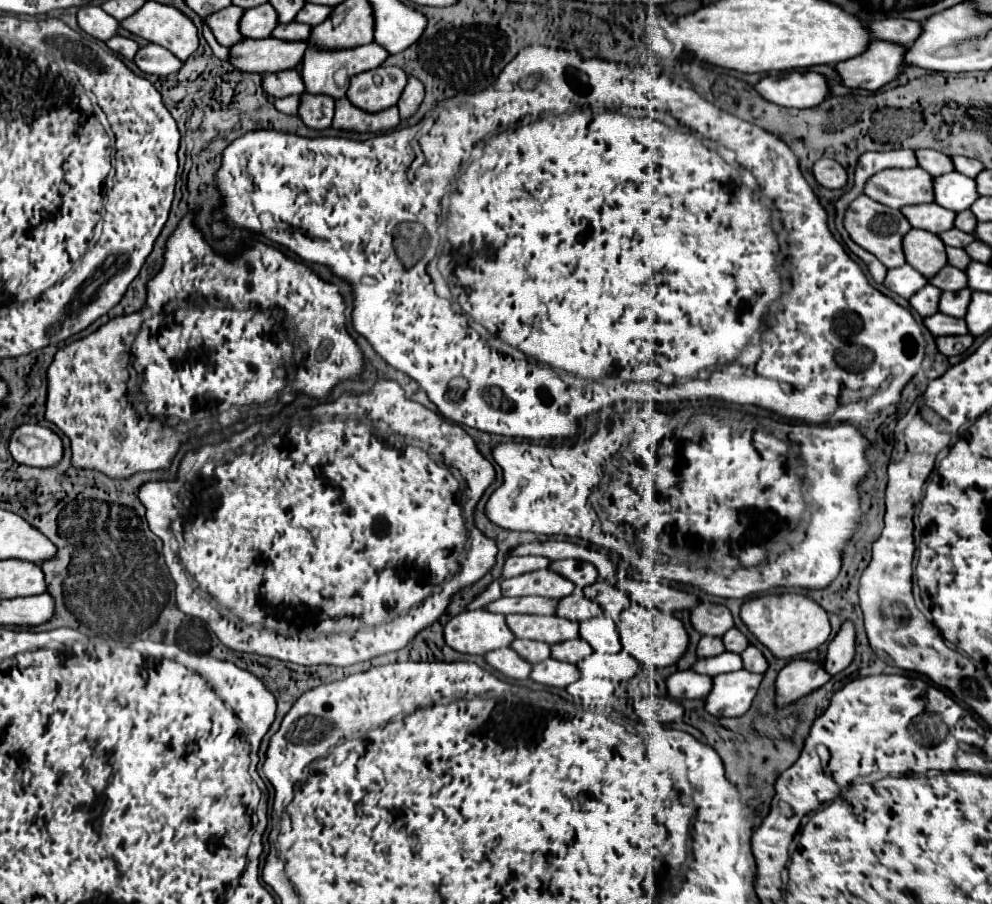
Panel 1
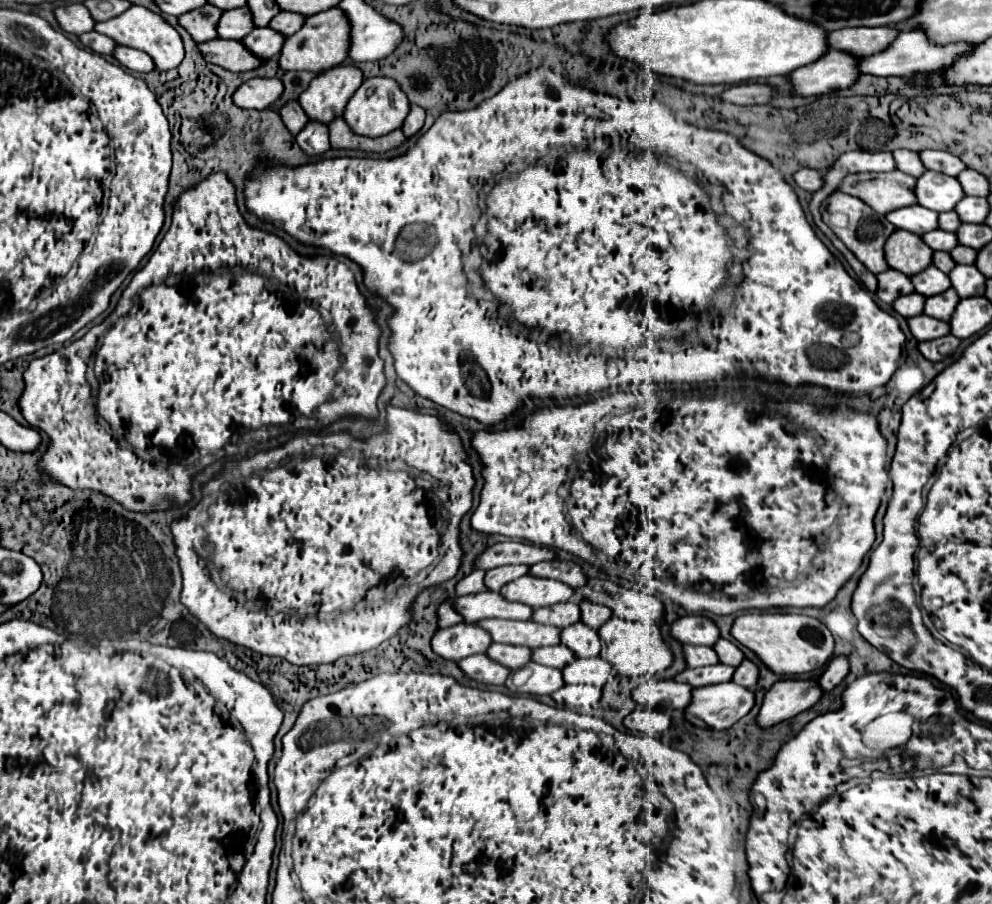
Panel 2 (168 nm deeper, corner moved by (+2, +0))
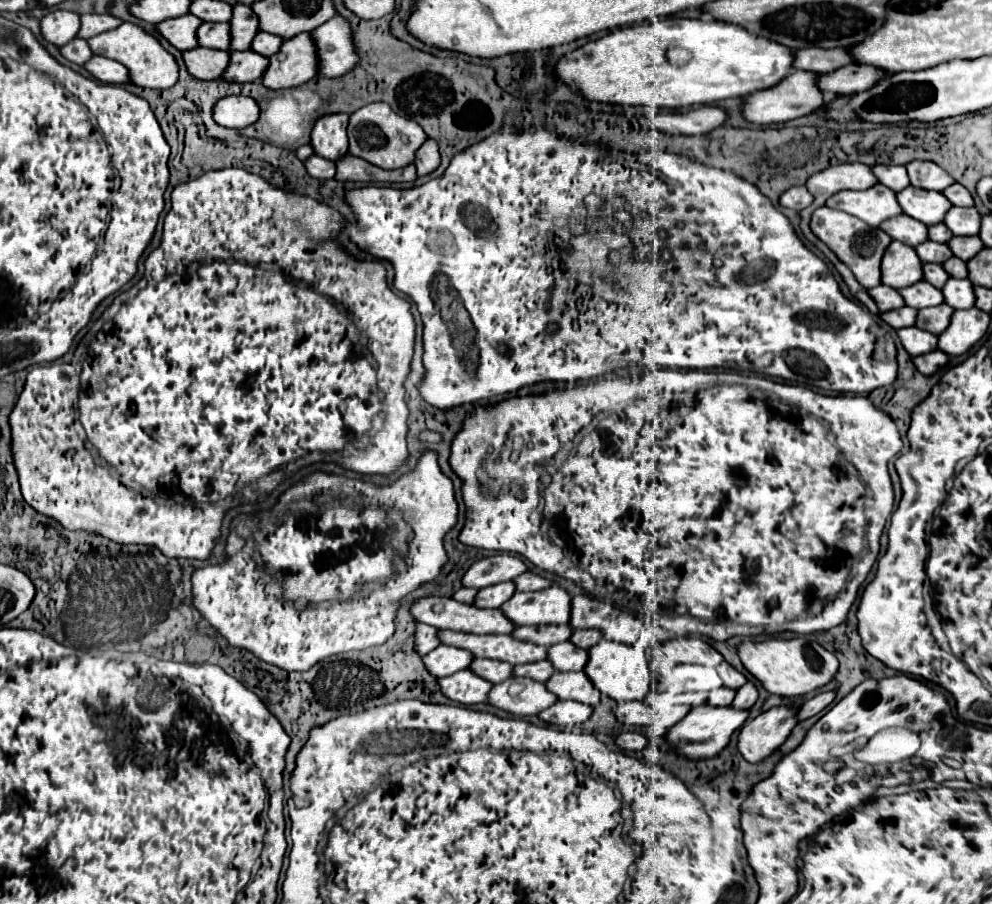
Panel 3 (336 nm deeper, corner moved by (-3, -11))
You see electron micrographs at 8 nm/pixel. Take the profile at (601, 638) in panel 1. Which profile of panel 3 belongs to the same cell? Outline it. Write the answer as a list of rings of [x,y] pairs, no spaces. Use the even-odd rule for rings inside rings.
[[[561,642],[561,644],[553,644],[549,648],[549,656],[551,664],[557,668],[557,672],[575,672],[575,670],[583,670],[585,664],[589,662],[589,652],[583,648],[577,648],[575,644]]]

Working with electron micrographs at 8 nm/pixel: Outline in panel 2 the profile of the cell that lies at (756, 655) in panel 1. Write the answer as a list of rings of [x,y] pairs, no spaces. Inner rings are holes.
[[[744,659],[744,661],[740,663],[740,667],[736,667],[736,673],[734,673],[732,679],[734,679],[738,685],[744,685],[744,687],[748,687],[748,689],[754,689],[754,687],[756,687],[756,681],[758,681],[758,667],[756,667],[752,661]]]

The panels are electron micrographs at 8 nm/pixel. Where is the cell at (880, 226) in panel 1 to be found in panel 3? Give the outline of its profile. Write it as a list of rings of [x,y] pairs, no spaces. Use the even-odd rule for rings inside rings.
[[[829,206],[817,208],[811,218],[811,230],[837,254],[841,262],[845,262],[857,276],[865,288],[873,288],[881,284],[881,258],[891,244],[891,236],[885,234],[881,228],[873,228],[859,220],[857,216],[851,216],[843,210],[835,210]]]

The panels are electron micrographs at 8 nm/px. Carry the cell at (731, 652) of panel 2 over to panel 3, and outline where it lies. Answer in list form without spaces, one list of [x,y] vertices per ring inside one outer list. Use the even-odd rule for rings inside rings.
[[[721,662],[719,666],[717,666],[717,672],[719,672],[719,676],[721,676],[721,680],[723,680],[723,686],[727,686],[727,688],[741,688],[743,684],[745,684],[745,676],[739,672],[739,670],[735,670],[729,662]]]

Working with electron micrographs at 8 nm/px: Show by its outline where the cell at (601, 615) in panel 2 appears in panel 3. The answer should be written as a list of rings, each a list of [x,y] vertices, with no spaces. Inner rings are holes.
[[[589,628],[589,630],[575,630],[571,636],[571,642],[577,644],[579,648],[589,650],[593,644],[597,644],[601,640],[601,632],[597,628]]]

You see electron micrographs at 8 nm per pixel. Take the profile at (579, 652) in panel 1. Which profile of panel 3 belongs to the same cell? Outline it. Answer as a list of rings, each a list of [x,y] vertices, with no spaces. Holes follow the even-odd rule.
[[[549,660],[519,664],[519,666],[515,666],[515,672],[513,672],[513,676],[527,676],[527,678],[533,678],[537,682],[547,682],[553,674],[555,674],[555,668]]]

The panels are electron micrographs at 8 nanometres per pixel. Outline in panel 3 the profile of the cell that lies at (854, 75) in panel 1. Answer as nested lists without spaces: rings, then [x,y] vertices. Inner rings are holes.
[[[795,70],[791,76],[787,76],[781,84],[761,90],[749,98],[745,98],[743,104],[743,116],[749,122],[755,124],[771,124],[771,122],[787,122],[787,120],[795,120],[799,116],[811,114],[817,108],[821,108],[821,104],[825,102],[825,96],[821,92],[821,88],[817,86],[821,74],[817,72],[809,72],[809,70]]]

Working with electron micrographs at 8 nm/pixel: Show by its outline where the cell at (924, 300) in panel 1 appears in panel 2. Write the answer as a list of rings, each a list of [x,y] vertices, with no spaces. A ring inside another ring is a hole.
[[[910,293],[910,295],[904,295],[904,297],[896,299],[892,303],[892,307],[902,317],[914,317],[914,315],[920,315],[924,311],[924,301],[926,301],[926,297],[918,295],[918,293]]]

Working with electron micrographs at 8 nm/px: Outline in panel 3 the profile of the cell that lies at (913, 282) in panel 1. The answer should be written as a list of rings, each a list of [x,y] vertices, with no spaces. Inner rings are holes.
[[[885,284],[871,288],[869,294],[873,296],[873,300],[877,300],[879,312],[889,312],[889,310],[897,310],[897,308],[903,308],[905,306],[901,294],[895,288],[889,288]]]

